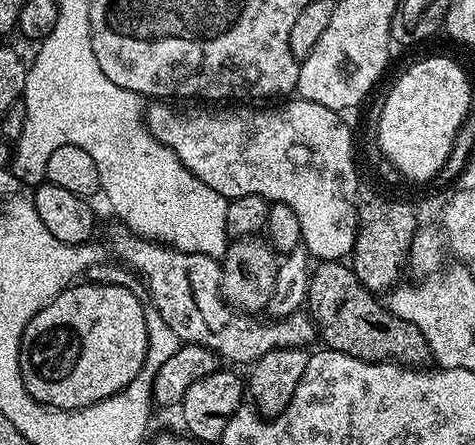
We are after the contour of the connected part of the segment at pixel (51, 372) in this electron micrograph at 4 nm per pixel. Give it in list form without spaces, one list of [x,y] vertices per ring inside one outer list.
[[[75,282],[70,287],[64,289],[59,296],[53,298],[51,304],[45,306],[37,313],[25,326],[25,334],[21,342],[19,357],[21,358],[21,378],[25,382],[25,390],[33,398],[37,398],[41,404],[47,404],[50,408],[62,408],[64,410],[74,410],[84,408],[90,404],[100,404],[105,398],[117,394],[122,388],[127,388],[133,378],[137,378],[139,373],[144,371],[148,363],[147,356],[147,334],[146,334],[146,314],[148,309],[140,297],[129,290],[115,284],[93,284],[88,282]]]

